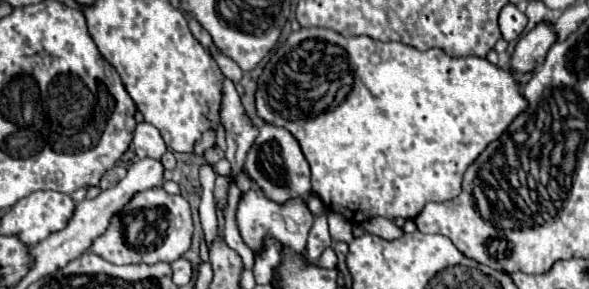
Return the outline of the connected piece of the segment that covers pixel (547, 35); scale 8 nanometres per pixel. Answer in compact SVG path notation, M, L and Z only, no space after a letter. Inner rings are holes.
M538 23L532 31L520 37L514 55L512 55L512 71L534 71L546 59L548 49L556 43L558 33L554 31L552 23Z

